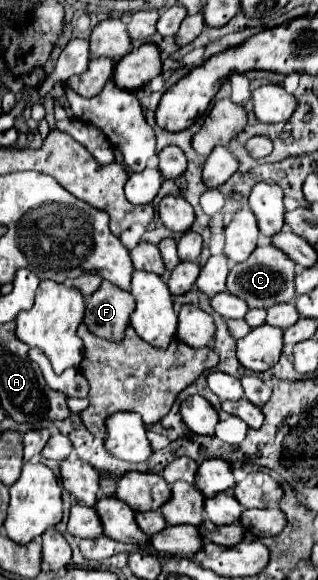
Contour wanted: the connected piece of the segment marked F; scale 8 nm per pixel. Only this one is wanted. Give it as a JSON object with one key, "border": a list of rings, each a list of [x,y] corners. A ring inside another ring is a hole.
{"border":[[[102,281],[102,285],[86,301],[84,325],[98,337],[120,341],[134,311],[134,297],[116,285]]]}

